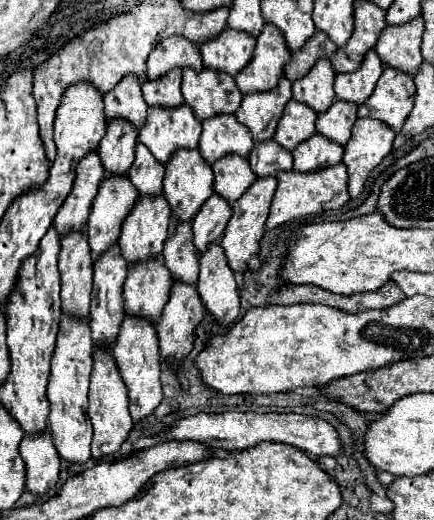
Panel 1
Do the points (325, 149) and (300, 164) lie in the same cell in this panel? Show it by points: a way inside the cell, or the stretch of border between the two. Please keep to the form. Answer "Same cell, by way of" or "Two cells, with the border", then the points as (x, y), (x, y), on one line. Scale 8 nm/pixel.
Same cell, by way of (318, 143), (308, 157)

